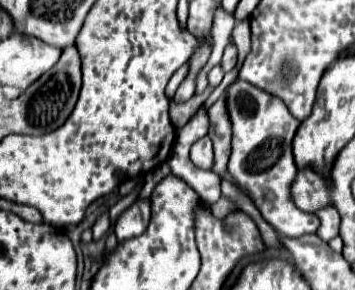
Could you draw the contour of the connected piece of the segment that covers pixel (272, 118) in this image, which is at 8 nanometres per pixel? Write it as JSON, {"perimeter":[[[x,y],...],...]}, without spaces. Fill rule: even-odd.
{"perimeter":[[[236,81],[228,89],[228,111],[232,119],[232,155],[228,161],[228,175],[244,191],[248,191],[262,217],[282,237],[302,237],[306,233],[316,233],[320,219],[316,219],[314,213],[296,209],[290,199],[290,183],[298,171],[292,155],[292,139],[300,121],[288,111],[280,97],[244,81]]]}

